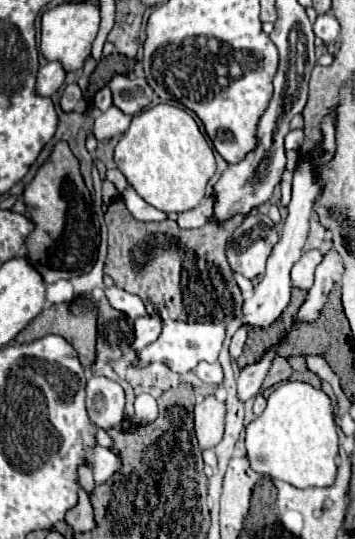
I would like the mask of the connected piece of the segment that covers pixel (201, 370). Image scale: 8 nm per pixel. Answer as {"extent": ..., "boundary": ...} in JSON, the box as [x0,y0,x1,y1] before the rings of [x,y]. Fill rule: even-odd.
{"extent":[195,361,223,385],"boundary":[[[203,361],[195,367],[195,375],[209,385],[219,385],[223,381],[223,369],[219,363],[205,363]]]}

